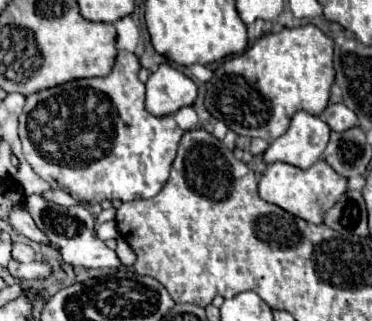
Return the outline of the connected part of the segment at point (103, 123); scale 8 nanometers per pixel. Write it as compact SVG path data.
M119 51L113 71L107 77L77 79L27 95L27 103L19 115L23 155L33 171L53 189L59 187L69 191L79 203L155 197L169 179L169 169L181 135L183 129L175 123L173 115L155 117L145 109L145 85L137 77L137 57L129 51Z

